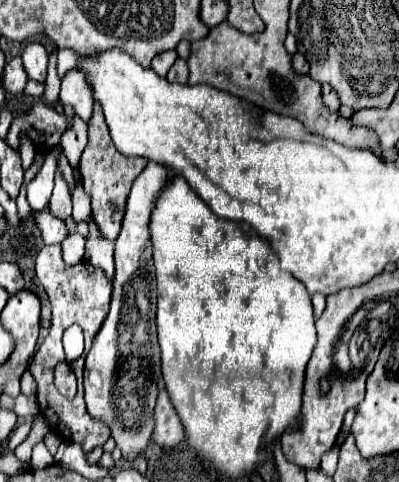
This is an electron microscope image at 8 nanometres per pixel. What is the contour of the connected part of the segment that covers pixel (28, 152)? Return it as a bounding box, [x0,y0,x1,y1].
[20,135,35,170]

